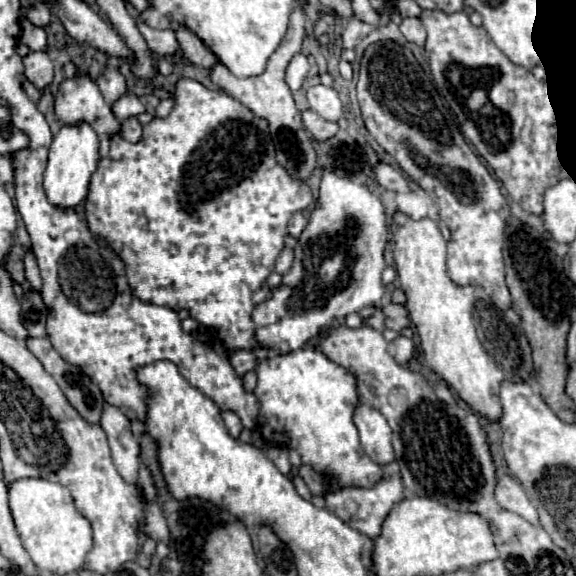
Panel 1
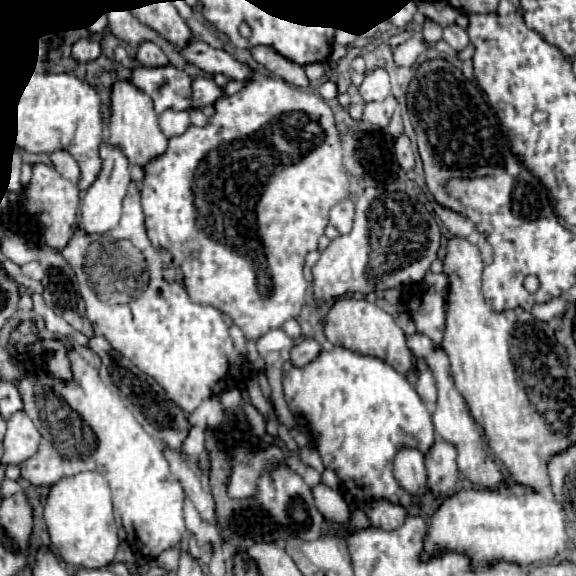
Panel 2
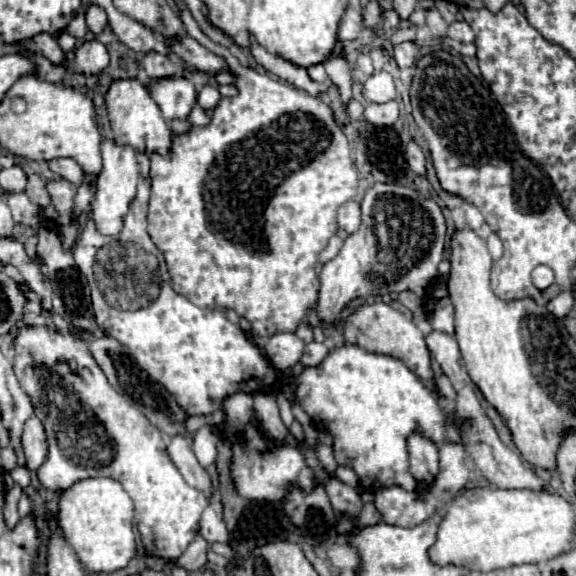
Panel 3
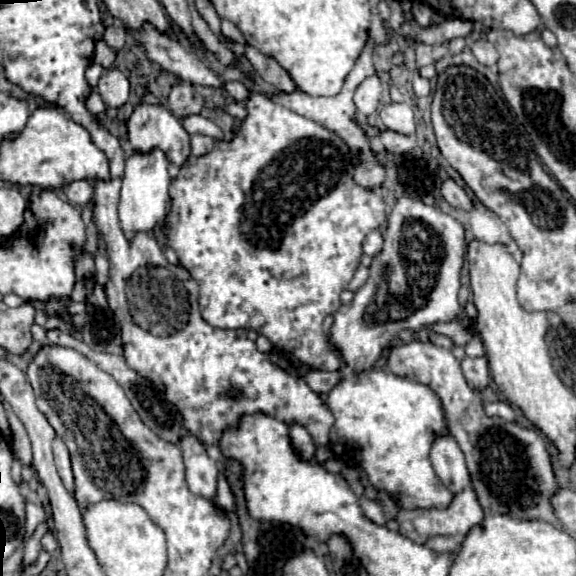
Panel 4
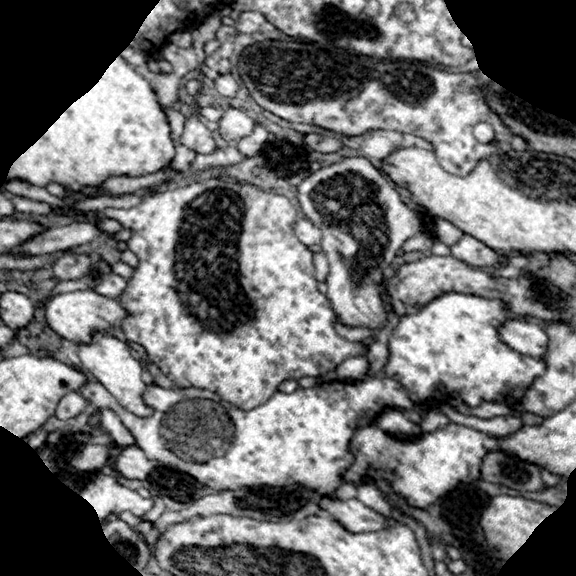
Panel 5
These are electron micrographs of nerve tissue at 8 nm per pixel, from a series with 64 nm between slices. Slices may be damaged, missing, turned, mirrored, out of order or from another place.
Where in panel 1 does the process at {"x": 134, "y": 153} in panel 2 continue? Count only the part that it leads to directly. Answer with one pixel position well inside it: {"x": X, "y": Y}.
{"x": 78, "y": 101}

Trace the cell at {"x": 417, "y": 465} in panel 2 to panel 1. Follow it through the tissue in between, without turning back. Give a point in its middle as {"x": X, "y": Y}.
{"x": 376, "y": 433}

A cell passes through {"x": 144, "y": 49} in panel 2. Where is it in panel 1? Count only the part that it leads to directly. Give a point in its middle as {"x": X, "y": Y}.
{"x": 112, "y": 85}

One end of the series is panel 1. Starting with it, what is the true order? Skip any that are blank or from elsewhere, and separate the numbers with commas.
1, 4, 5, 3, 2

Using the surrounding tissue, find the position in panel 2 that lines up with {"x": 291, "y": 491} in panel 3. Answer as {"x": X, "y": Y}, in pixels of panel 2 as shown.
{"x": 273, "y": 489}

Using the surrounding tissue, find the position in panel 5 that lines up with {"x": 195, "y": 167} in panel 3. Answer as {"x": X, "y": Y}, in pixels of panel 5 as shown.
{"x": 166, "y": 308}

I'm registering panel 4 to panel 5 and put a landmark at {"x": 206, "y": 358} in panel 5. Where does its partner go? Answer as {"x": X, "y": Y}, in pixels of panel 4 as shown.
{"x": 215, "y": 259}

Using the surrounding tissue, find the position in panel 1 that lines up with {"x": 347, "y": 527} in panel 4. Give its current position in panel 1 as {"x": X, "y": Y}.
{"x": 276, "y": 508}

